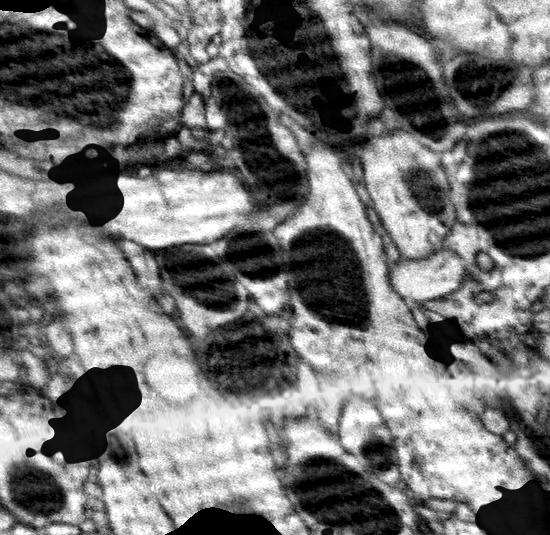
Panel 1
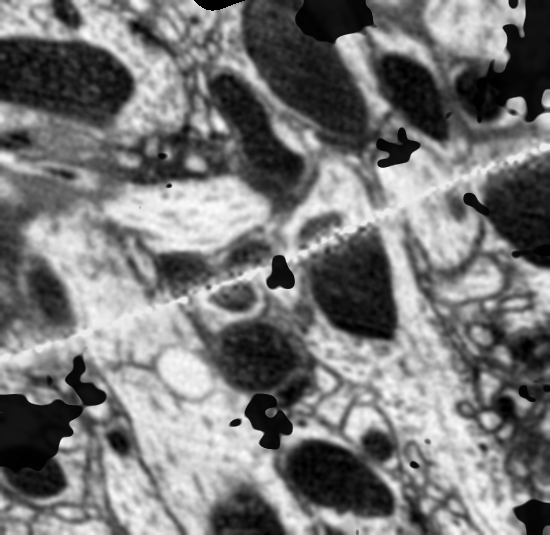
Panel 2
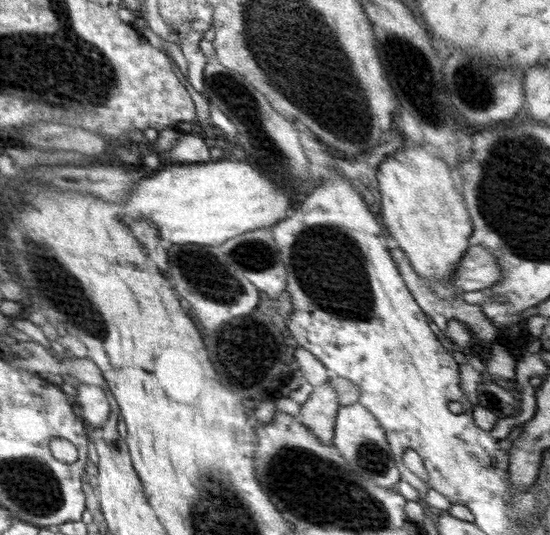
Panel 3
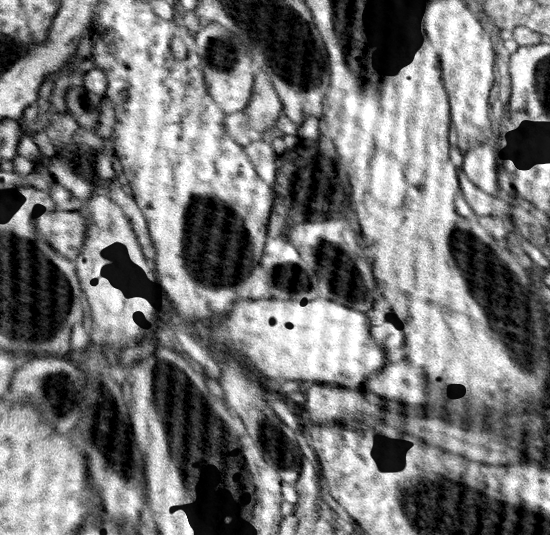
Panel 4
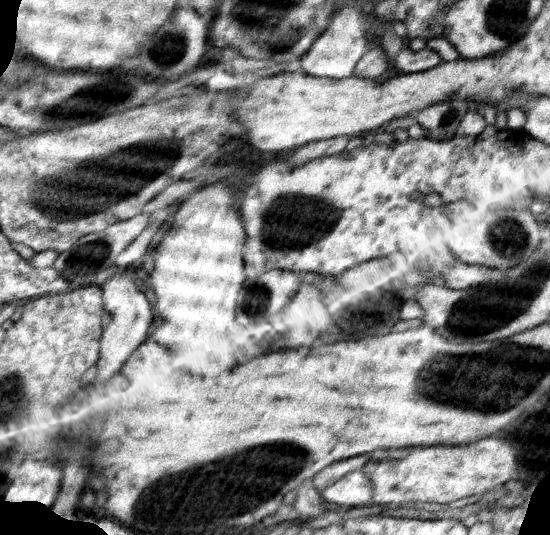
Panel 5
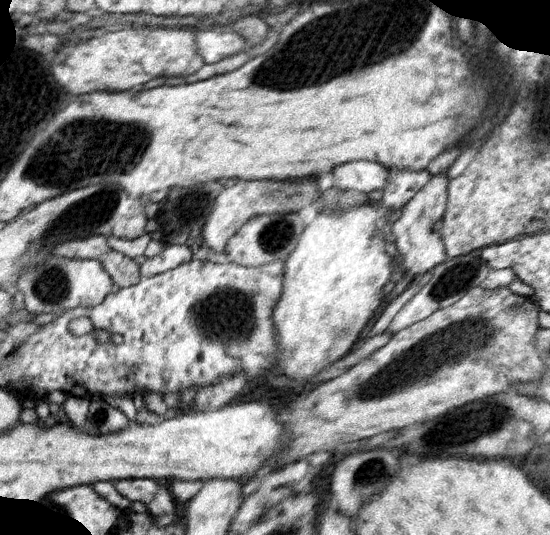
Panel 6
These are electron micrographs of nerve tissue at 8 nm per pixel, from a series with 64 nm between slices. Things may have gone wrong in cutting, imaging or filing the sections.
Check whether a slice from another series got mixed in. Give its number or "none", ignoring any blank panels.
none

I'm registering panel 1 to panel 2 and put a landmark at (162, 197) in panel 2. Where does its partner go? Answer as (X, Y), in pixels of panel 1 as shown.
(159, 188)

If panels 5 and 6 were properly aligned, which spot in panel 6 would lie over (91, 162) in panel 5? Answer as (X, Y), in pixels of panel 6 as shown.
(447, 373)

